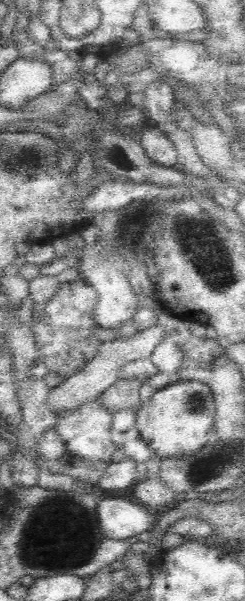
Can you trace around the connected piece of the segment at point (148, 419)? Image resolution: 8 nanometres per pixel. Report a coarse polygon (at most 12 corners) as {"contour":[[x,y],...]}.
{"contour":[[173,380],[134,426],[158,458],[188,458],[213,434],[214,395]]}

